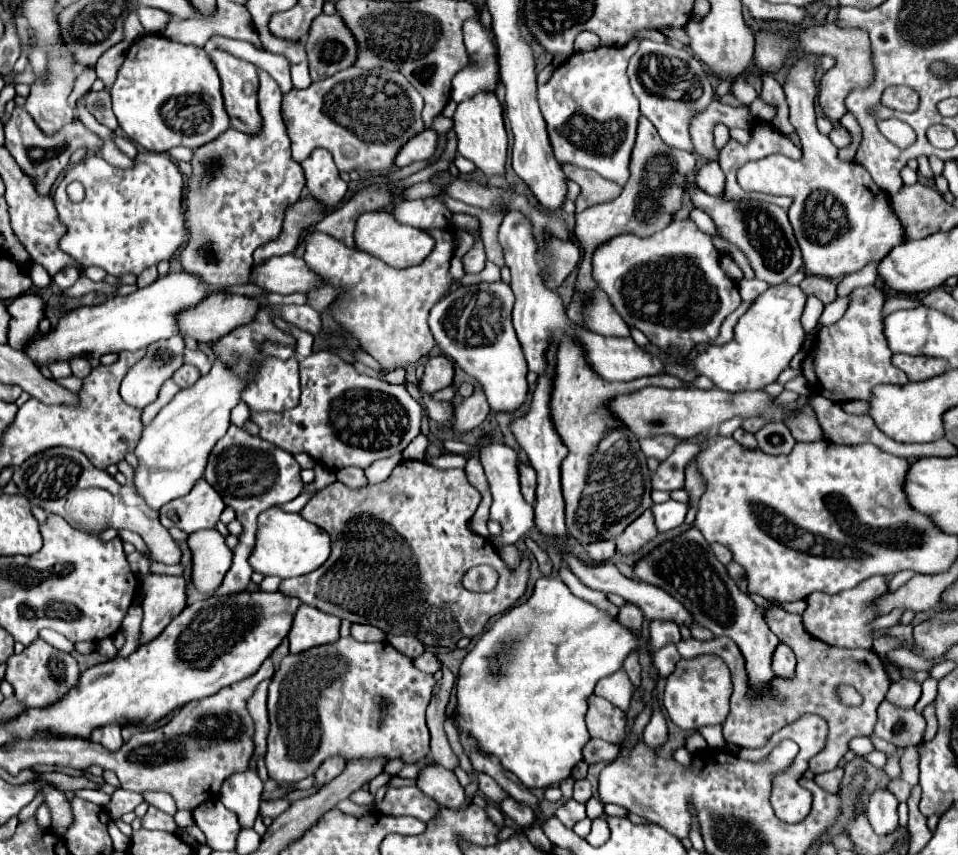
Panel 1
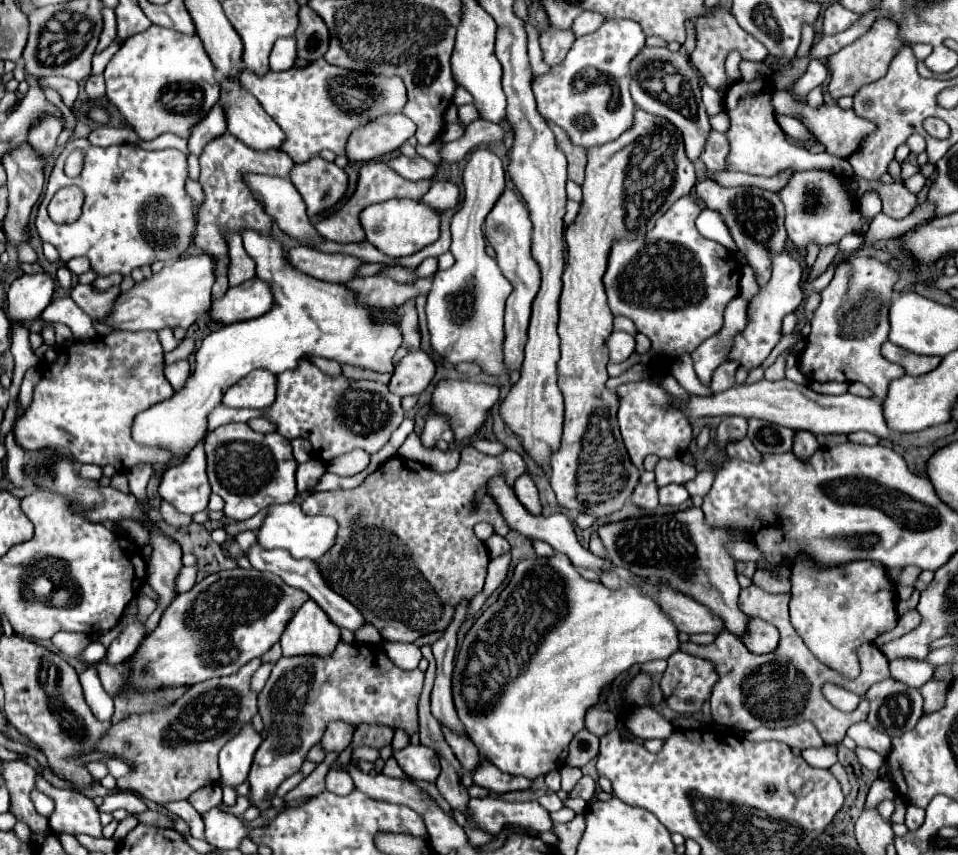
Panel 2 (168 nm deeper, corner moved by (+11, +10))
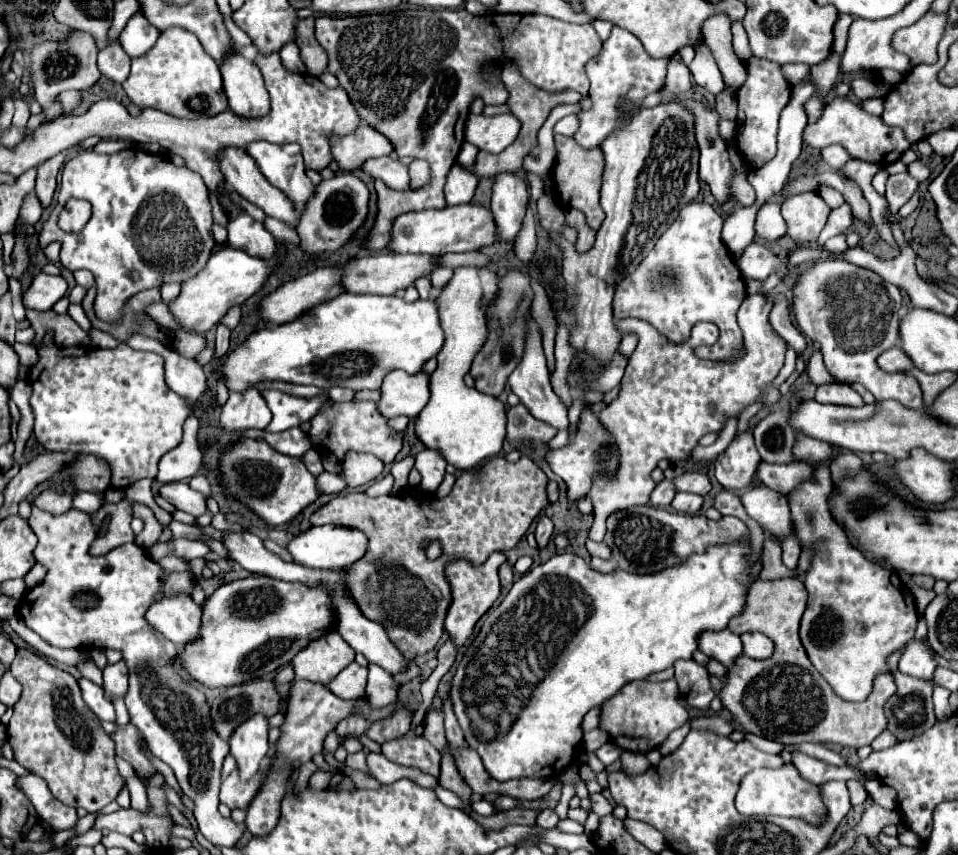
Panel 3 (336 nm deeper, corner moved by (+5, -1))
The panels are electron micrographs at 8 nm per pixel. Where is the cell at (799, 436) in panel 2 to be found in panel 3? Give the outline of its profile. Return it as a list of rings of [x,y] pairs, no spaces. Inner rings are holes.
[[[816,466],[816,472],[818,472],[818,480],[814,480],[814,484],[802,484],[800,492],[792,492],[788,496],[792,518],[802,546],[812,544],[816,548],[816,554],[812,558],[812,568],[804,578],[804,584],[808,588],[808,606],[800,622],[800,642],[814,668],[826,678],[826,682],[842,700],[864,702],[872,692],[874,678],[878,674],[890,672],[886,664],[888,656],[896,650],[902,650],[914,638],[918,610],[910,588],[900,580],[898,572],[888,570],[876,562],[870,562],[858,548],[854,548],[848,542],[846,532],[836,524],[836,520],[830,516],[828,510],[826,498],[832,490],[830,470],[826,466],[822,468]]]

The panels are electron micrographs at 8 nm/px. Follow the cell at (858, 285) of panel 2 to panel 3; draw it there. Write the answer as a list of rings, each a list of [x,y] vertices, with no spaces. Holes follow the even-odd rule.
[[[824,260],[824,262],[816,262],[812,264],[808,270],[804,270],[794,288],[792,288],[792,314],[796,318],[798,328],[804,332],[804,336],[808,336],[812,342],[820,344],[820,352],[824,356],[824,364],[828,368],[828,372],[838,380],[838,382],[860,382],[864,388],[868,388],[874,398],[878,402],[882,400],[902,400],[902,404],[906,404],[908,408],[914,410],[922,410],[924,402],[922,402],[922,390],[920,384],[906,374],[886,374],[878,368],[876,358],[896,346],[896,340],[900,338],[900,308],[902,308],[902,296],[900,296],[900,288],[886,282],[882,276],[878,276],[872,270],[866,268],[858,268],[854,264],[846,264],[844,260]]]

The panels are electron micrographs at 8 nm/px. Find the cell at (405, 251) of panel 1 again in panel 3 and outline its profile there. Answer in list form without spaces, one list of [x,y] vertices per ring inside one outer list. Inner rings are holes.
[[[462,204],[462,206],[446,206],[442,210],[422,210],[402,214],[392,228],[392,252],[400,254],[434,254],[442,256],[448,252],[468,252],[480,250],[496,242],[496,224],[494,216],[488,208],[478,204]]]

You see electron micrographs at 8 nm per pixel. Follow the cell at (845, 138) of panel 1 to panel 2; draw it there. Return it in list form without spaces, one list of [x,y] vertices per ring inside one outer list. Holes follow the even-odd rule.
[[[774,89],[772,91],[772,107],[774,107],[774,113],[782,113],[782,115],[790,115],[790,117],[804,117],[804,123],[808,125],[808,129],[818,137],[818,141],[826,147],[826,153],[838,157],[838,159],[846,159],[852,155],[852,151],[858,147],[860,139],[866,137],[868,133],[872,133],[872,123],[866,121],[866,119],[860,119],[854,115],[852,109],[840,109],[838,105],[822,105],[818,109],[812,109],[804,103],[796,103],[792,101],[784,91],[780,89]]]

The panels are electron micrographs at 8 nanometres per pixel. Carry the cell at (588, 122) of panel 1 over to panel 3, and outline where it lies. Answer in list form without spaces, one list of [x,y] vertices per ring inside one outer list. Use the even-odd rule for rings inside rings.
[[[614,26],[610,38],[604,42],[602,52],[586,64],[586,74],[590,78],[590,100],[592,110],[582,110],[580,116],[580,128],[574,136],[582,148],[596,148],[602,144],[602,140],[622,122],[624,110],[618,106],[620,100],[632,100],[642,102],[648,94],[658,92],[666,82],[666,68],[668,58],[652,58],[642,42],[628,30]]]

